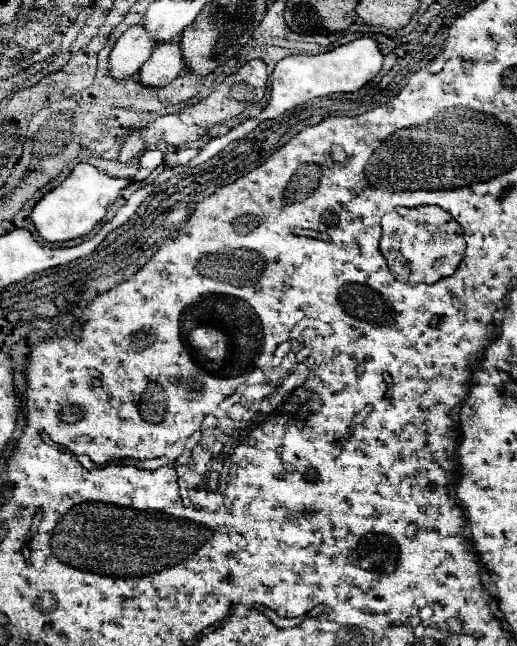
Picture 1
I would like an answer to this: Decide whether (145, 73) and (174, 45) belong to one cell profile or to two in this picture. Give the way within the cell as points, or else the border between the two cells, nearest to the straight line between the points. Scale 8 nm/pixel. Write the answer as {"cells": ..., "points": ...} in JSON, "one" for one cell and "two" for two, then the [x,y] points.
{"cells":"one","points":[[161,61]]}

